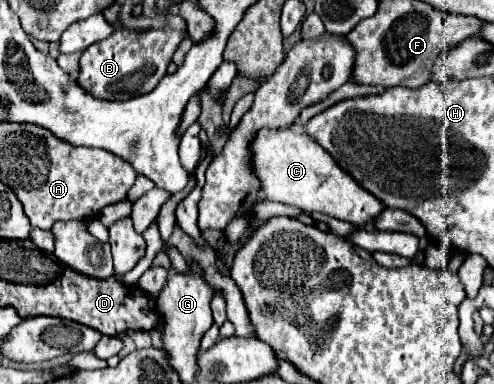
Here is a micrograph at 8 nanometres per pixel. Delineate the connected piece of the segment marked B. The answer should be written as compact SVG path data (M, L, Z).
M170 16L170 22L172 24L168 30L124 30L122 22L116 20L112 24L114 32L108 38L94 42L82 52L80 76L76 80L78 86L90 92L94 98L104 100L128 100L152 92L166 74L172 54L180 44L182 30L186 30L186 24L180 16Z

